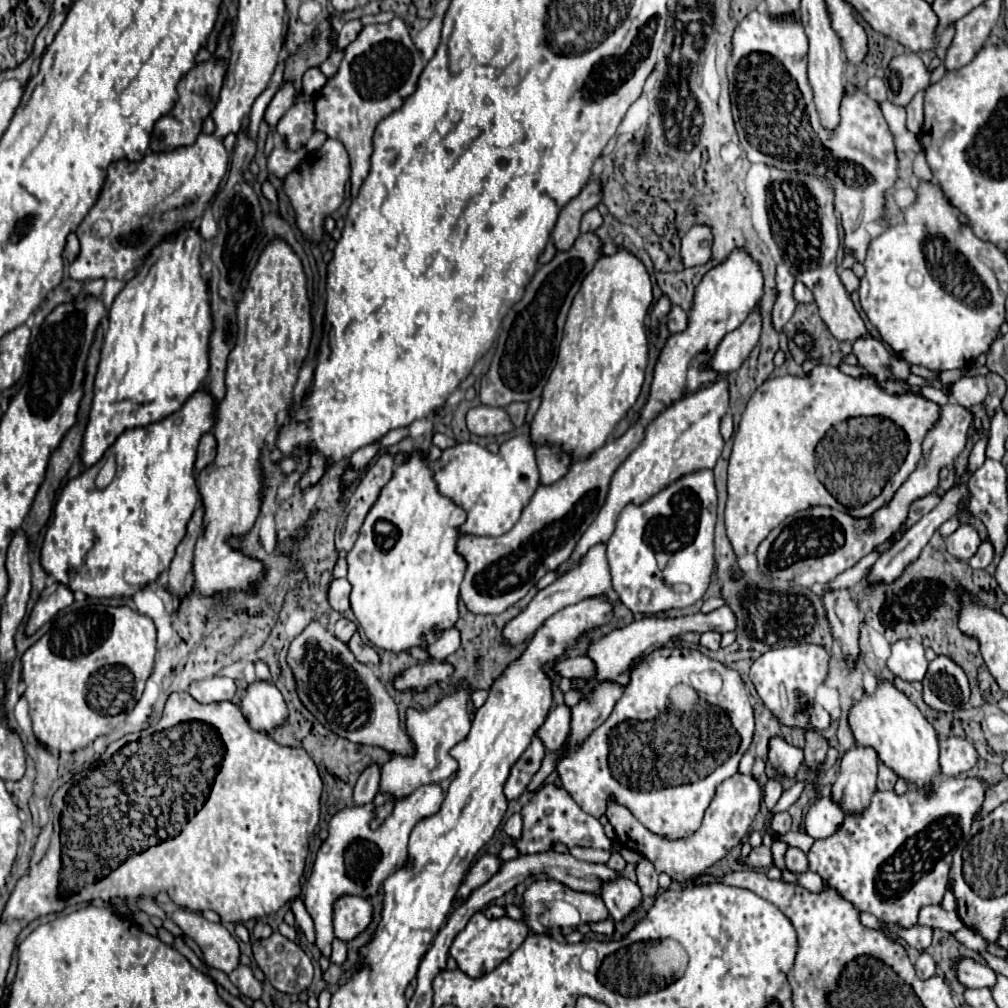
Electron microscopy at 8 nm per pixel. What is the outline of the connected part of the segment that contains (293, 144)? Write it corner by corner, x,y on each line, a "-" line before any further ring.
300,95
294,105
286,111
286,115
276,125
276,131
286,137
286,143
292,151
306,145
306,141
314,133
316,113
314,113
314,99
312,95

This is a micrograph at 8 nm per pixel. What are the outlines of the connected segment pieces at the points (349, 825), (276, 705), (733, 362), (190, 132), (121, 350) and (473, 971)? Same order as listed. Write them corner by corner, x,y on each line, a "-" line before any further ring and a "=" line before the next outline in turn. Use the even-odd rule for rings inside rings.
422,785
406,797
392,797
390,793
376,793
376,797
366,805
352,805
338,811
328,825
328,839
322,843
312,875
306,883
304,905
316,927
316,947
328,959
332,955
334,937
334,903
344,895
358,895
362,899
374,897
388,875
392,875
400,867
410,867
408,859
408,837
412,827
418,821
436,815
440,803
444,801
444,793
440,785
-
394,803
392,813
380,823
380,827
372,829
370,823
376,819
376,809
380,805
=
256,679
246,687
240,701
242,715
248,719
250,727
256,731
270,731
286,721
286,703
278,687
272,681
=
754,309
748,319
734,331
730,331
718,345
716,353
712,355
712,361
708,361
706,369
712,369
720,375
726,375
730,371
736,371
744,359
750,355
754,345
760,337
760,313
=
226,25
222,29
222,37
220,37
220,43
218,43
218,49
216,53
210,57
210,61
206,63
200,63
196,65
194,69
190,69
184,79
178,83
178,101
174,105
174,109
160,117
154,125
154,131
152,131
152,143
150,143
150,151
152,153
168,153
168,151
174,151
178,147
190,147
196,143
196,137
200,135
202,131
202,115
200,115
200,109
212,109
218,101
218,93
220,93
220,87
222,87
222,79
224,79
224,73
228,69
228,55
230,55
230,37
232,37
232,27
=
192,229
184,235
184,239
180,239
180,243
164,243
164,247
160,247
160,251
156,251
156,255
140,267
138,275
116,295
108,315
110,325
104,335
100,365
94,381
94,397
82,441
82,463
86,469
96,465
106,449
126,429
144,427
168,417
178,411
200,387
204,387
208,375
208,337
212,333
212,317
208,285
200,277
200,253
202,237
=
474,913
468,921
468,925
456,935
450,955
456,959
458,969
464,971
470,977
480,977
486,975
488,971
494,971
520,943
528,937
528,925
514,921
510,917
502,919
486,919
484,913

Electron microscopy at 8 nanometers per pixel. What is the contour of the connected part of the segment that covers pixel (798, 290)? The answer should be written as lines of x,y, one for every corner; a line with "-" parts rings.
800,281
794,287
794,295
796,295
796,301
798,303
810,303
810,301
814,301
812,291
808,287
804,287
804,283
800,283

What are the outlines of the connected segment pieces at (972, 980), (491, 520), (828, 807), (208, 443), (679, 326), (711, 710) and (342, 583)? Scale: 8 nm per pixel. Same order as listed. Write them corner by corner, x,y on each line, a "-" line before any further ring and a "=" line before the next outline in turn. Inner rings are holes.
960,957
954,961
956,977
966,987
992,987
996,983
996,973
972,957
=
530,435
508,439
500,445
498,453
490,453
476,443
458,443
456,447
444,449
442,457
432,463
434,479
440,487
440,493
450,495
450,499
466,511
468,519
464,527
460,527
462,535
474,533
496,537
508,533
514,527
520,511
540,485
534,451
536,447
=
820,797
808,809
804,817
804,829
814,839
826,839
840,829
844,815
846,813
840,807
840,803
836,803
832,797
=
208,431
202,435
198,445
198,457
196,457
196,471
202,471
208,463
212,463
216,457
216,439
214,433
=
672,307
668,315
668,329
670,333
682,333
688,327
688,313
682,307
=
662,647
652,651
636,665
636,669
630,675
630,685
616,703
612,715
576,751
572,751
570,757
564,757
556,765
556,771
560,779
564,779
564,789
580,805
582,811
600,819
600,815
604,815
606,801
610,797
616,797
616,801
626,805
650,831
656,831
658,835
666,837
684,837
700,827
704,811
714,799
716,787
720,785
720,783
696,783
696,781
706,779
712,771
738,771
738,763
746,753
746,749
750,747
752,735
754,735
752,705
748,701
744,683
736,671
706,659
700,651
-
696,673
714,673
718,677
718,689
704,689
704,691
698,689
694,691
696,701
692,705
688,703
674,705
670,701
668,691
678,683
690,685
692,675
=
334,579
328,591
328,599
336,611
340,613
348,611
350,609
350,583
346,579

